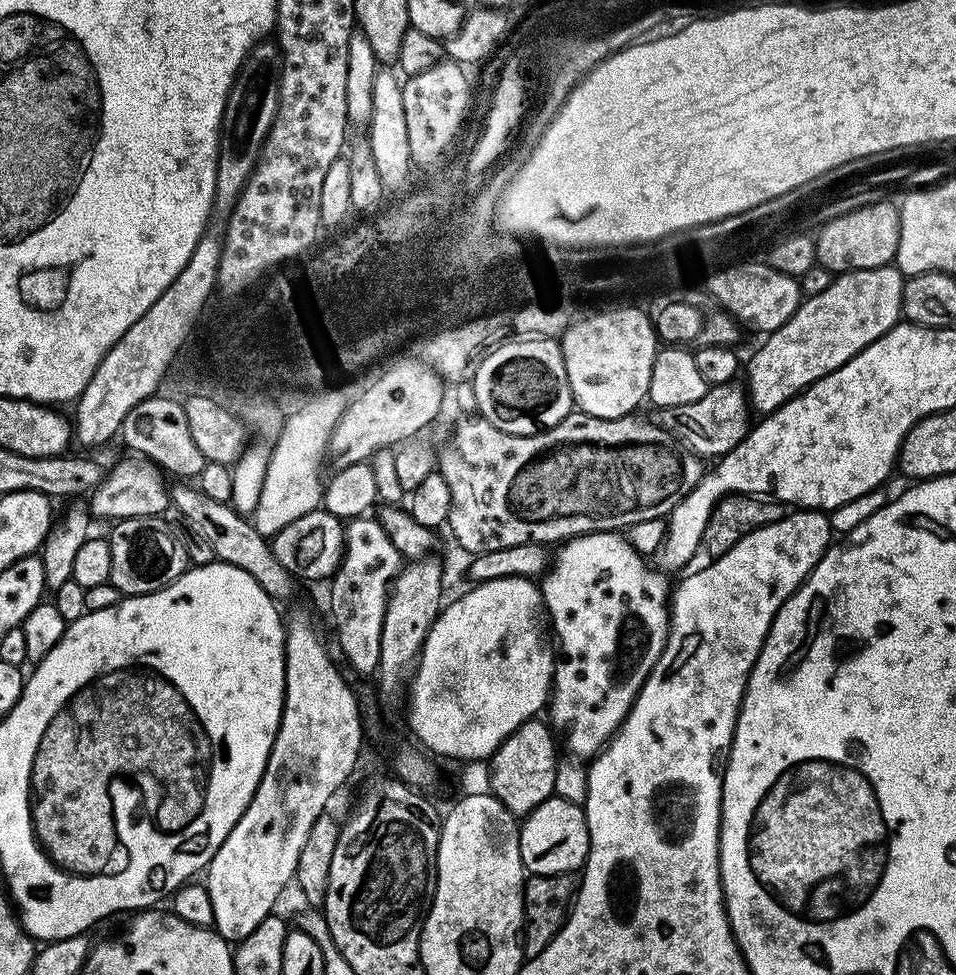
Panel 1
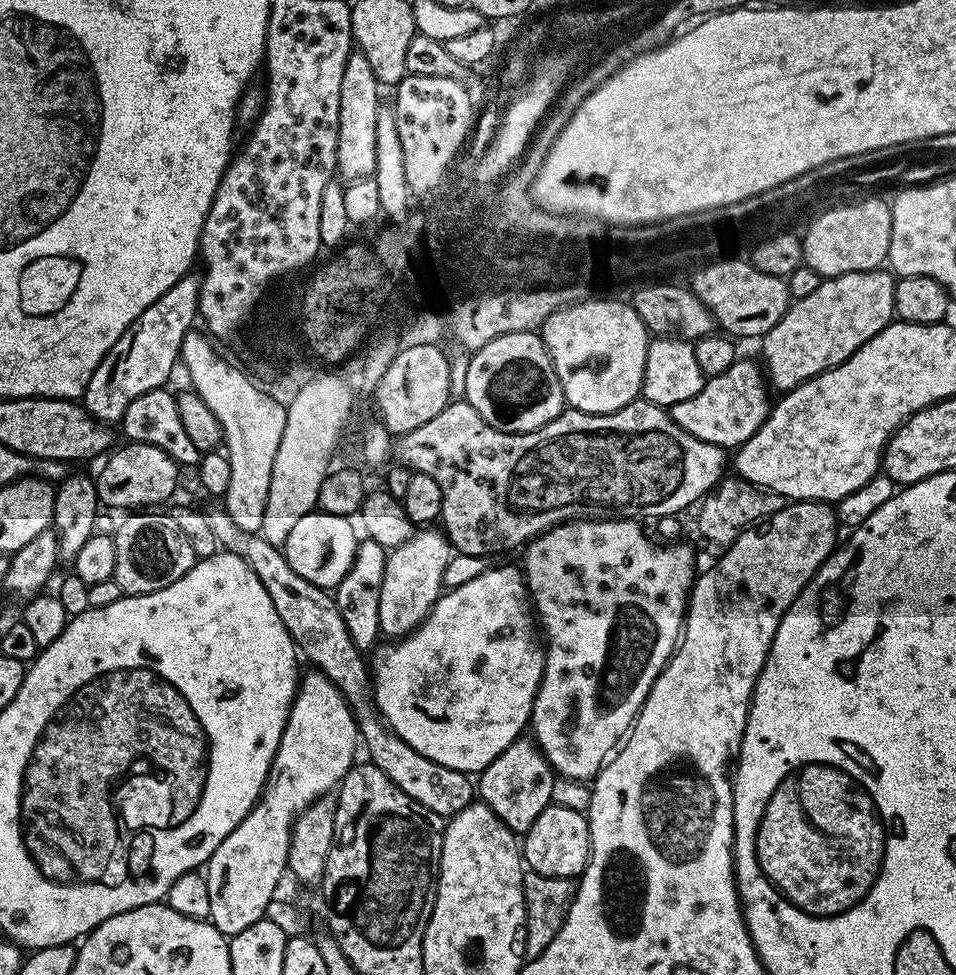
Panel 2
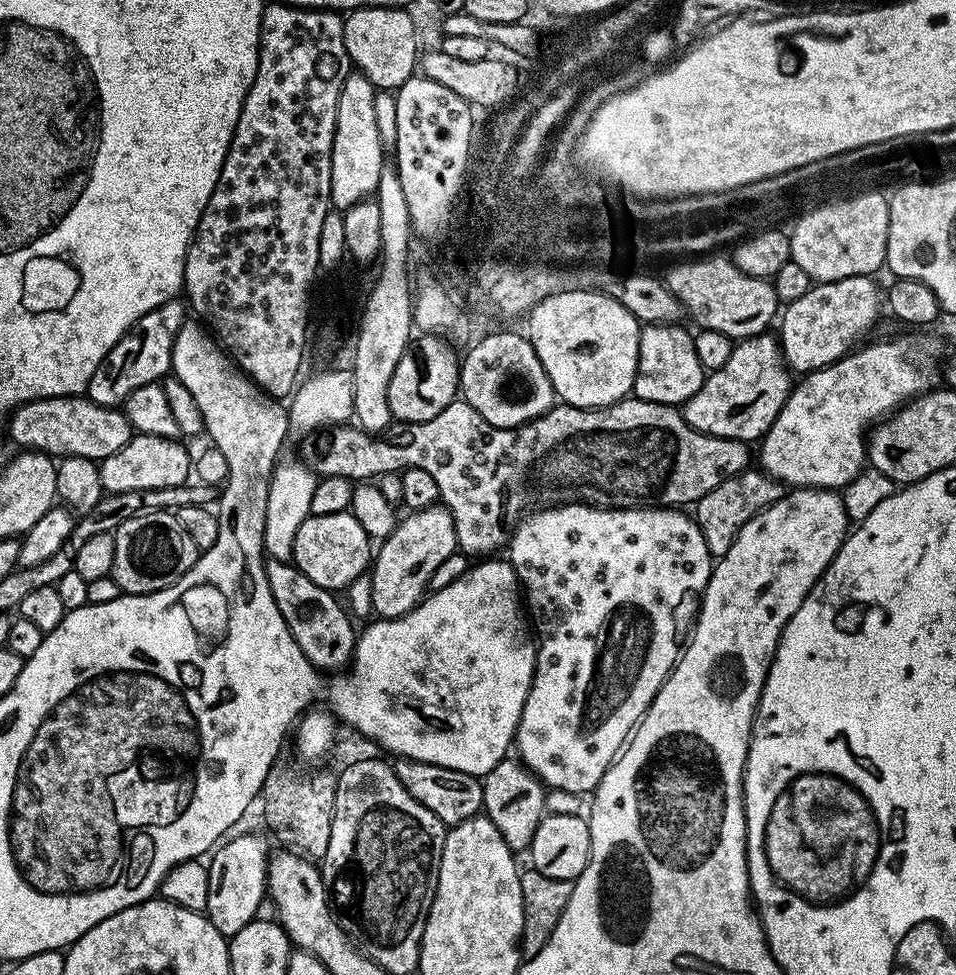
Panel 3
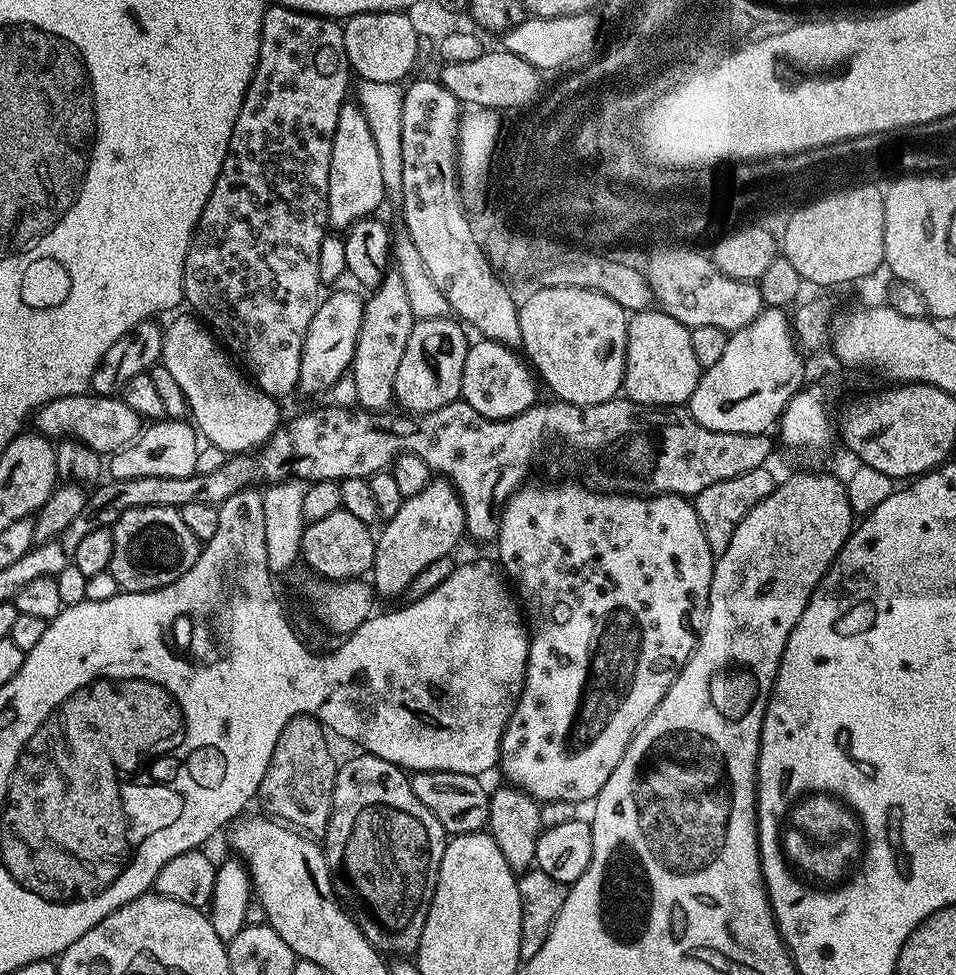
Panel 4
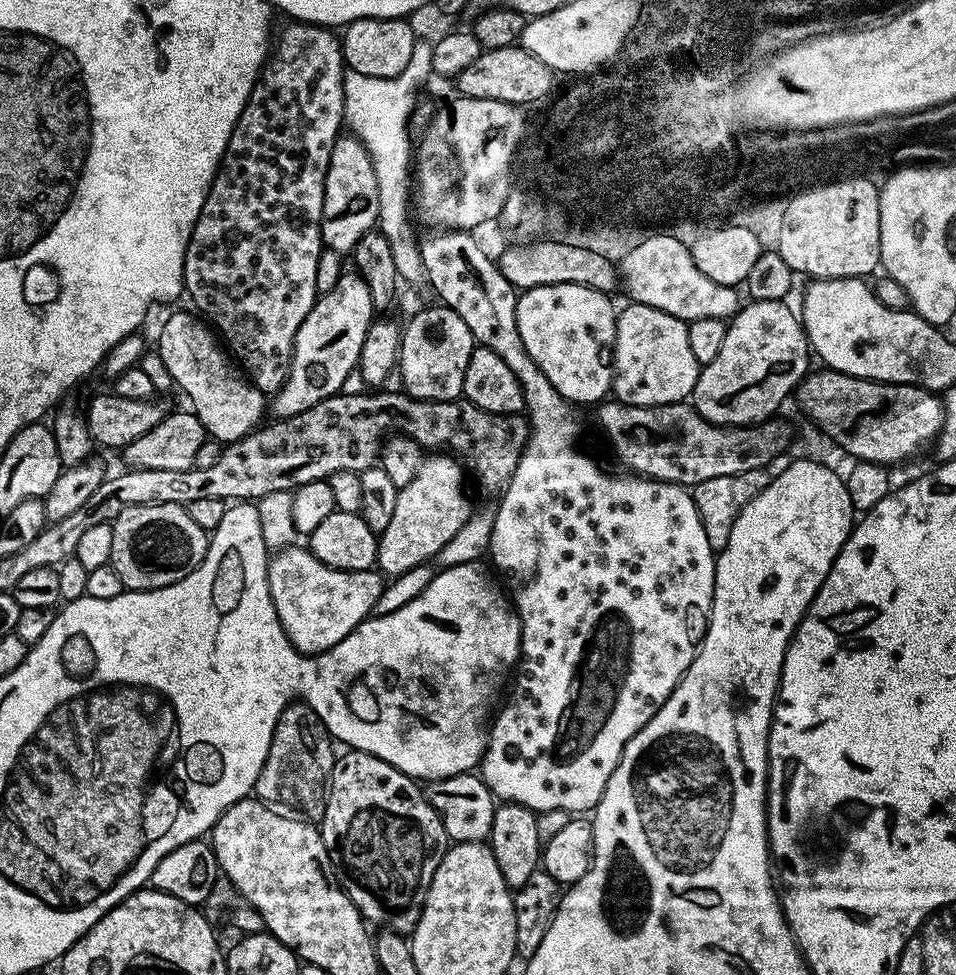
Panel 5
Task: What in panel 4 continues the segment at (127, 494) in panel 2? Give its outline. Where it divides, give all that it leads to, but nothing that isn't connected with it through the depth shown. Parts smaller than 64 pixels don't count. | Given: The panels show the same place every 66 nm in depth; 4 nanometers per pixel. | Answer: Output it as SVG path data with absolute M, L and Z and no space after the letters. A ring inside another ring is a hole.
M161 418L149 423L132 443L111 453L106 472L111 479L186 478L192 475L198 451L198 432L188 420ZM109 472L109 473L108 473Z

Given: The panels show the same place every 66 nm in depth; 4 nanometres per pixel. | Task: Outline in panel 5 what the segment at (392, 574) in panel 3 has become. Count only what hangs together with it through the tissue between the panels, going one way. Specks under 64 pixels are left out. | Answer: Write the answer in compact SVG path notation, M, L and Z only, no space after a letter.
M432 454L422 462L410 486L397 491L394 518L390 518L386 530L379 533L376 545L376 562L379 571L385 577L400 576L414 566L429 563L438 554L438 550L442 550L442 546L446 546L446 542L450 542L450 538L454 538L454 534L462 530L462 526L468 521L470 515L468 492L464 489L464 476L466 480L465 469L459 460L448 454Z

